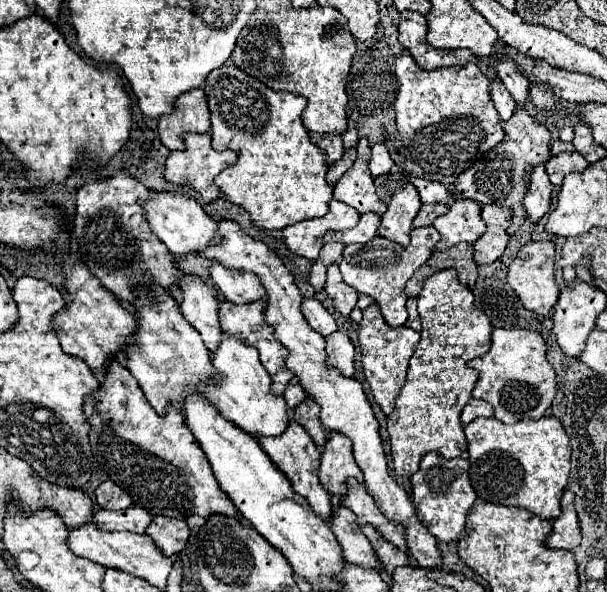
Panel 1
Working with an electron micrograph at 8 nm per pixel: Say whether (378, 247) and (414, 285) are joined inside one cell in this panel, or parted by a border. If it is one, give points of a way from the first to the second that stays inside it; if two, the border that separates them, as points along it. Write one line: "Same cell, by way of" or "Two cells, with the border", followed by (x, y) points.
Two cells, with the border (408, 298), (405, 294), (407, 282), (415, 273), (415, 270), (422, 266), (434, 251)

